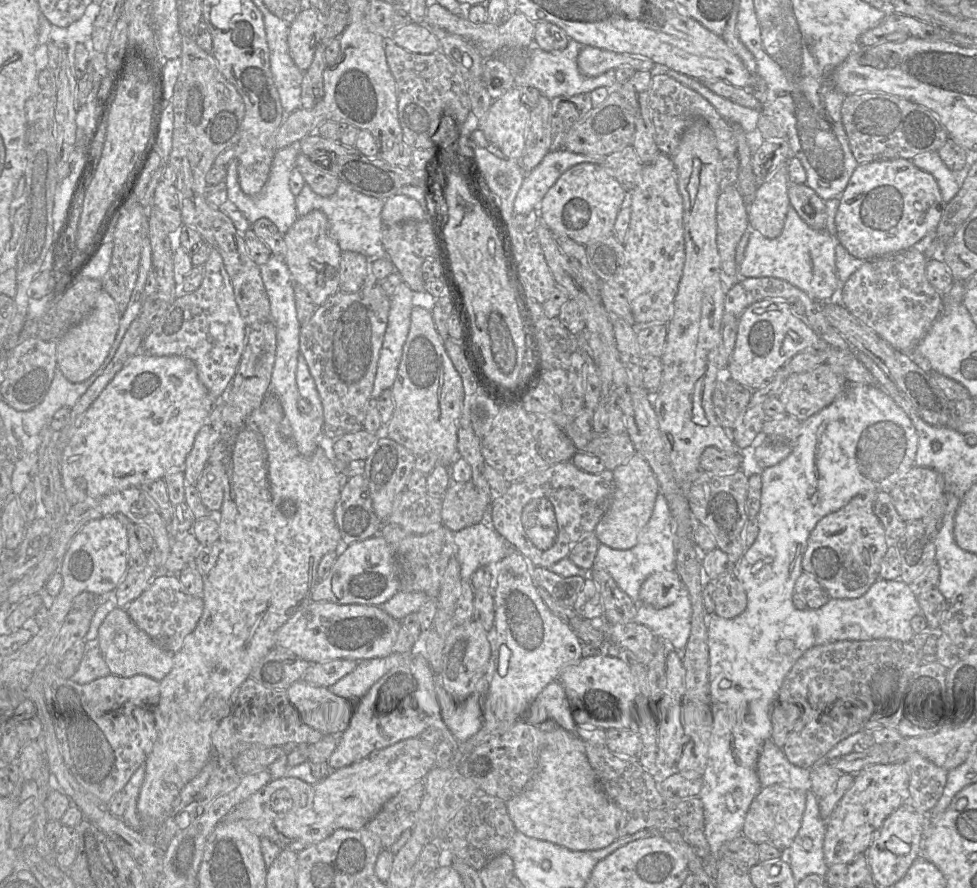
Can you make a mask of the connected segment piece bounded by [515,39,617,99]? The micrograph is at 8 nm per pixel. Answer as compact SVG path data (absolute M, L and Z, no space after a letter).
M570 39L567 47L561 51L544 51L533 46L527 65L522 71L515 73L515 87L533 86L549 99L557 96L571 97L581 93L590 93L598 87L616 88L615 70L609 70L596 77L582 74L577 59L584 47L573 39Z

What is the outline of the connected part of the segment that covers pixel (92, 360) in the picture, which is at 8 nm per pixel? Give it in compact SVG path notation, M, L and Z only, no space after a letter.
M102 290L90 315L73 326L57 342L57 365L68 381L84 382L101 367L115 341L121 316L114 299L105 290Z

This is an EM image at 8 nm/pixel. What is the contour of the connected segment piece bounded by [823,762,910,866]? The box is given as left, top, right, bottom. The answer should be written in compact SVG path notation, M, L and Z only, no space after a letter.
M904 762L873 764L854 776L853 784L826 821L823 852L829 866L849 863L861 854L866 855L884 821L909 797L910 777Z

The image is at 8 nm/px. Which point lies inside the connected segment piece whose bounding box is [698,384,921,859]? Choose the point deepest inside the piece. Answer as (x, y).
(864, 440)

